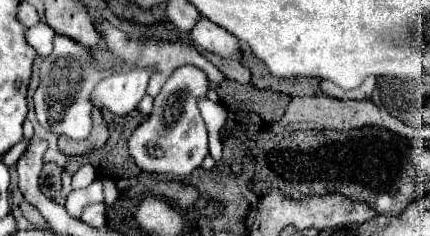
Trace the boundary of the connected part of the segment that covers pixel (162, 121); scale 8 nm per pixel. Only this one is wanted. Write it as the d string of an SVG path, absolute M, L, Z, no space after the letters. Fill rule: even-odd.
M182 66L168 78L162 92L154 98L154 110L150 118L142 122L128 140L128 152L142 170L188 176L202 164L204 156L208 154L208 134L198 110L198 100L206 98L208 90L210 90L210 80L196 66ZM150 146L160 148L162 152L150 154L148 152Z

